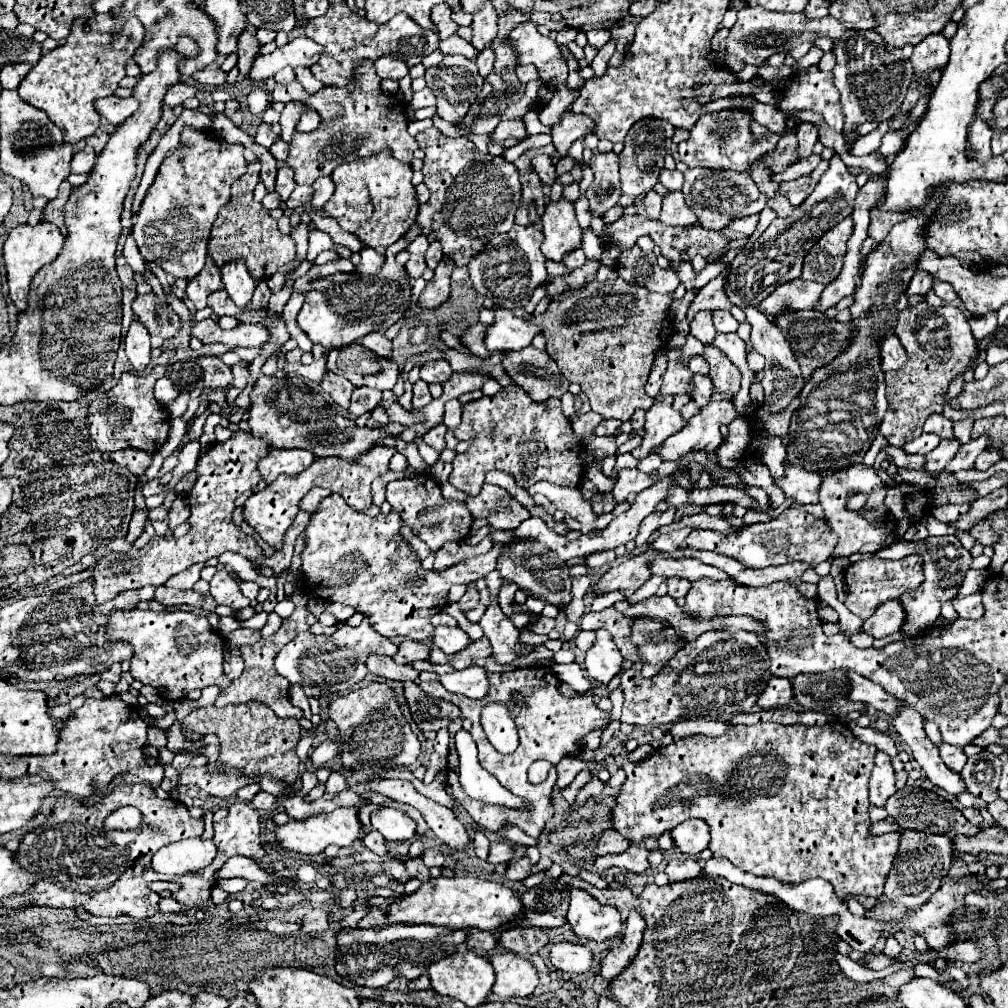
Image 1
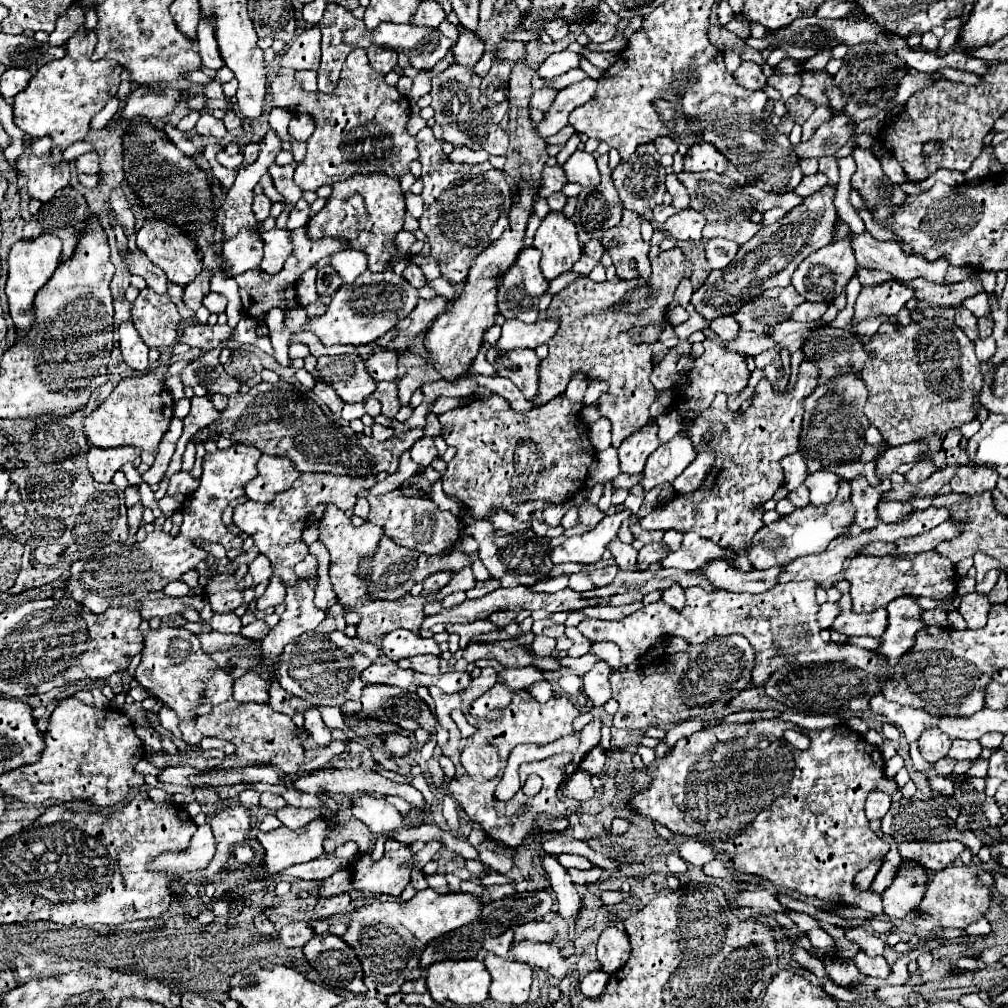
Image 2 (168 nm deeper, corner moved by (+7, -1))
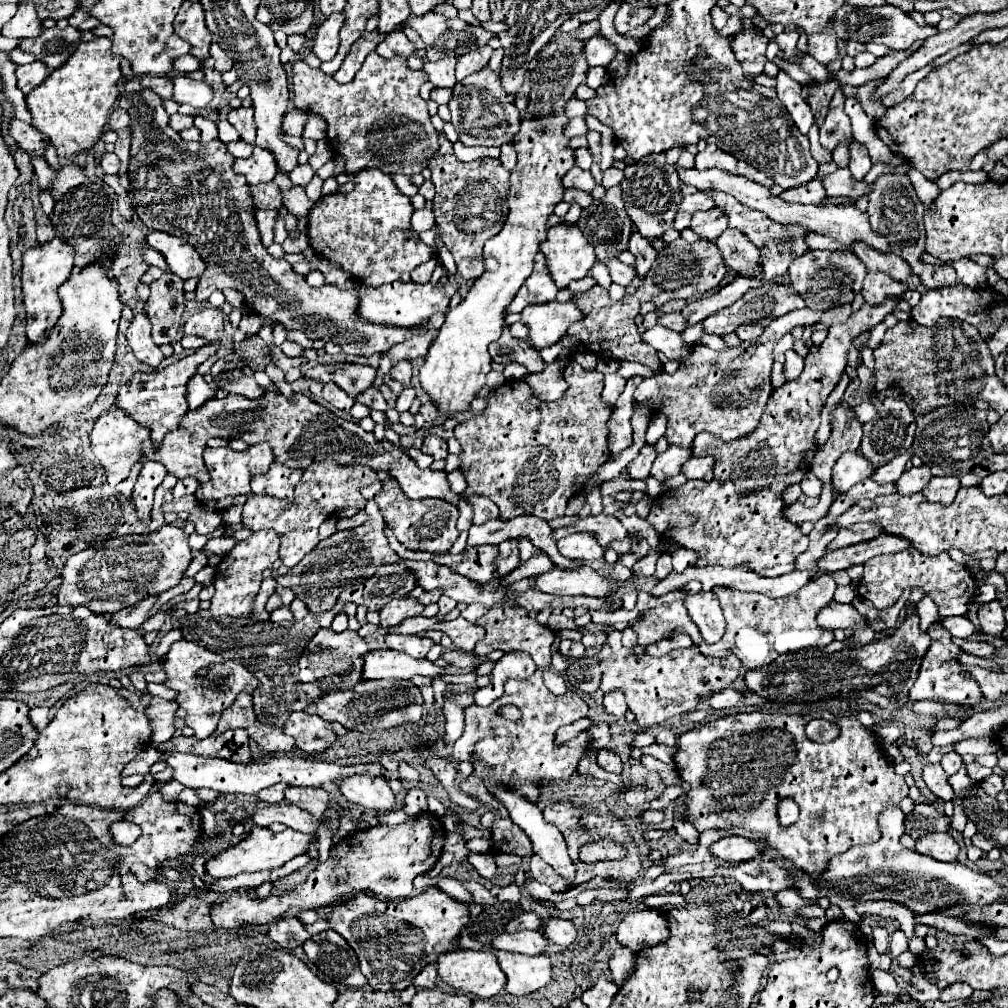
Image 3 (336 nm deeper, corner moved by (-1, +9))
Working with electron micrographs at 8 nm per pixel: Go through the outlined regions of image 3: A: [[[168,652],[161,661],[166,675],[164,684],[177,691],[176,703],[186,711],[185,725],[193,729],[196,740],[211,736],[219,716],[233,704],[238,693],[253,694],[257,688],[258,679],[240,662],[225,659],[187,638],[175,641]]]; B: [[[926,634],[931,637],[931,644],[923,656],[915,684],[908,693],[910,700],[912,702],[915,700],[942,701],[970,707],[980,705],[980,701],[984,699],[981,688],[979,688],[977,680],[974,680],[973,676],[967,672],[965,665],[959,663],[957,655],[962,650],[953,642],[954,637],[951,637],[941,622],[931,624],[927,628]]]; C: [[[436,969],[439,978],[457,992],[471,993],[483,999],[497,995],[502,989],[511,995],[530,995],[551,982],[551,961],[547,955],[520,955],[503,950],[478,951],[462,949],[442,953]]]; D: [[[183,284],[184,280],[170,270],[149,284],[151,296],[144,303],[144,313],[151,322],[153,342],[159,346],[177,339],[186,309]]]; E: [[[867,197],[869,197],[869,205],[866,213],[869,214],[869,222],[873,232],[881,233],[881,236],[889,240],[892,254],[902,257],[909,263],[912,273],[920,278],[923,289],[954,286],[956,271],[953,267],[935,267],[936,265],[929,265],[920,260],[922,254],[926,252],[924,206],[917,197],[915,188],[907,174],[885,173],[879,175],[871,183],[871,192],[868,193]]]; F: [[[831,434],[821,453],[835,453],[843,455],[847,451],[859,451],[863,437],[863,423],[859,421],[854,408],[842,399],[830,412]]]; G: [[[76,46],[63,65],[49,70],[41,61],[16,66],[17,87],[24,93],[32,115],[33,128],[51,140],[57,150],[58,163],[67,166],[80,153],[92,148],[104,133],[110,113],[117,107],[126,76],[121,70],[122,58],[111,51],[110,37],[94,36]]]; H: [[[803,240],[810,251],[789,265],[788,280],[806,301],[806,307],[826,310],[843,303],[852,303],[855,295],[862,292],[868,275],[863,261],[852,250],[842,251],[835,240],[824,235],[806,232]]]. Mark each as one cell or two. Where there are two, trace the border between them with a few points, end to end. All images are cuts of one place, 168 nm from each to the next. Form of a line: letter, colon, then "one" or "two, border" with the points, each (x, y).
A: one
B: one
C: two, border (492, 951), (505, 978), (504, 988)
D: one
E: one
F: one
G: two, border (50, 70), (48, 75), (27, 95)
H: two, border (839, 248), (824, 249), (810, 250)

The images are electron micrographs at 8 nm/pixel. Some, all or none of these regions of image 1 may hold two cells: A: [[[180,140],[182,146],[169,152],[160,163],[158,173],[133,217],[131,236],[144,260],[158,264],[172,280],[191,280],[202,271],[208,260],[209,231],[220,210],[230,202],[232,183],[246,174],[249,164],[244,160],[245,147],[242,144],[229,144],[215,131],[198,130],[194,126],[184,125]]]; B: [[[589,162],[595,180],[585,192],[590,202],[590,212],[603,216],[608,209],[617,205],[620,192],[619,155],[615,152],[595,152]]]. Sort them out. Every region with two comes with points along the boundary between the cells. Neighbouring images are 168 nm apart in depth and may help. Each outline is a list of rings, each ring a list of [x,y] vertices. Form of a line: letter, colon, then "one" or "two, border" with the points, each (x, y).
A: one
B: one

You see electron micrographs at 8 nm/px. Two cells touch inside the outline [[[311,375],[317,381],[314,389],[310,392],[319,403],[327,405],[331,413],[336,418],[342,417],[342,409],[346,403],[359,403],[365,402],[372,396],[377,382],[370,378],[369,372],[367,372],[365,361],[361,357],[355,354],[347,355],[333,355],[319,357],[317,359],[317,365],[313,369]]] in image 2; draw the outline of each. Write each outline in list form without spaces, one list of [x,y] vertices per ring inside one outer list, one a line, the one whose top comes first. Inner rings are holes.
[[[355,354],[319,357],[311,375],[315,381],[333,387],[344,404],[365,402],[378,384],[370,378],[365,361]]]
[[[317,382],[310,393],[319,403],[327,405],[336,418],[342,417],[344,403],[341,402],[341,399],[338,399],[337,394],[334,394],[333,387],[323,382]]]

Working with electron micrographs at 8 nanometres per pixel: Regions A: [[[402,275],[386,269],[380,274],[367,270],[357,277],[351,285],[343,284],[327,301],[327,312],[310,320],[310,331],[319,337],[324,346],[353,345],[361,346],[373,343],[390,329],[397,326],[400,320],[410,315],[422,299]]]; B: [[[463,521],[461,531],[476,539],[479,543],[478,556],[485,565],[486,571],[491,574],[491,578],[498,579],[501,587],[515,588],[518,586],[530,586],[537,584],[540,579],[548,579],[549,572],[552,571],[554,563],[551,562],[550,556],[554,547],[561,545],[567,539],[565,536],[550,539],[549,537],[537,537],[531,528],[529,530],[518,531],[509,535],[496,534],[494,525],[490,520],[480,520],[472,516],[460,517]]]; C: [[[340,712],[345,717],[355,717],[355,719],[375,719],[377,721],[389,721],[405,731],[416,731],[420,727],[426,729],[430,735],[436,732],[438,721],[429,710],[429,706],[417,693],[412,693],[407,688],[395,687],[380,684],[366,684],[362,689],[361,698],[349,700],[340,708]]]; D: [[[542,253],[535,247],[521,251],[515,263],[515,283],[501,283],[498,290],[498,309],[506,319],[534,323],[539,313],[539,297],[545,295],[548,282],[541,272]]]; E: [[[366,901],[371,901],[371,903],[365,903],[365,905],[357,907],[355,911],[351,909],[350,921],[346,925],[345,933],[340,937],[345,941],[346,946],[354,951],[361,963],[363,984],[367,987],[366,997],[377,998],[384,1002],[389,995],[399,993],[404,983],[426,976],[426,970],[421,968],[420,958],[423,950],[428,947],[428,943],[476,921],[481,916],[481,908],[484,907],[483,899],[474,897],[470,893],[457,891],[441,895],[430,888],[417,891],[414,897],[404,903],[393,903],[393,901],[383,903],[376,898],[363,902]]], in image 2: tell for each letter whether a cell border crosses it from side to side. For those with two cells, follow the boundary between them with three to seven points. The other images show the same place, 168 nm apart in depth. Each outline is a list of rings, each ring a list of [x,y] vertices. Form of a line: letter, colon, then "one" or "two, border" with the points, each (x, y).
A: one
B: one
C: one
D: one
E: one

